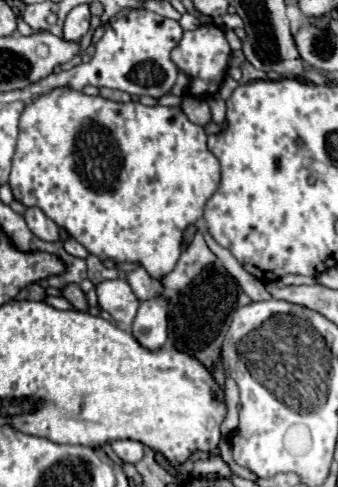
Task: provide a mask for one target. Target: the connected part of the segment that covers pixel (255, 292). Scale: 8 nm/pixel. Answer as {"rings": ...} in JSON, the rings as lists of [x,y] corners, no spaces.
{"rings":[[[204,232],[204,238],[206,238],[206,242],[208,242],[208,248],[218,256],[218,260],[224,262],[224,266],[228,268],[228,272],[238,280],[238,284],[242,286],[242,290],[244,290],[252,300],[270,300],[270,298],[272,298],[272,294],[266,290],[265,283],[254,278],[252,274],[248,274],[226,248],[220,248],[220,246],[212,240],[212,236],[208,236],[208,232]]]}

